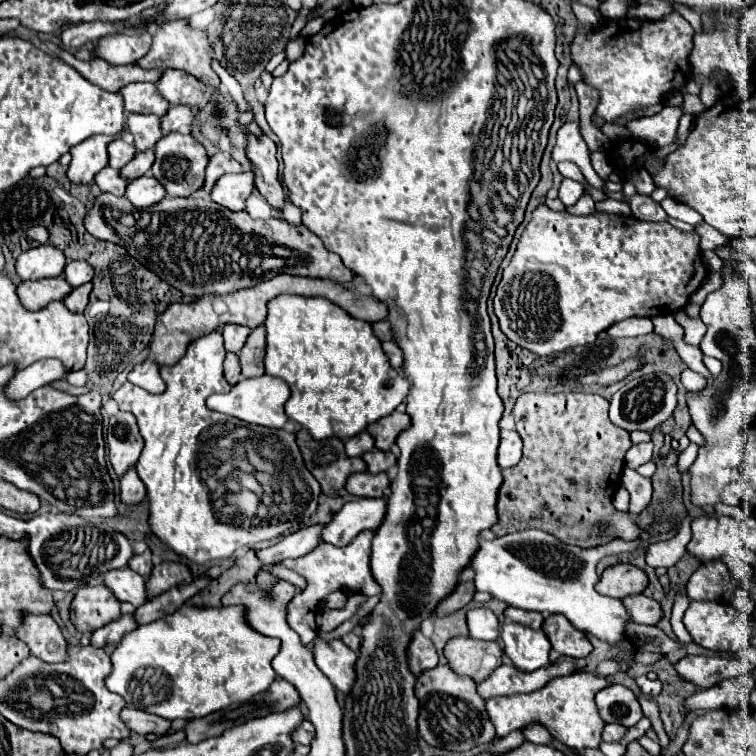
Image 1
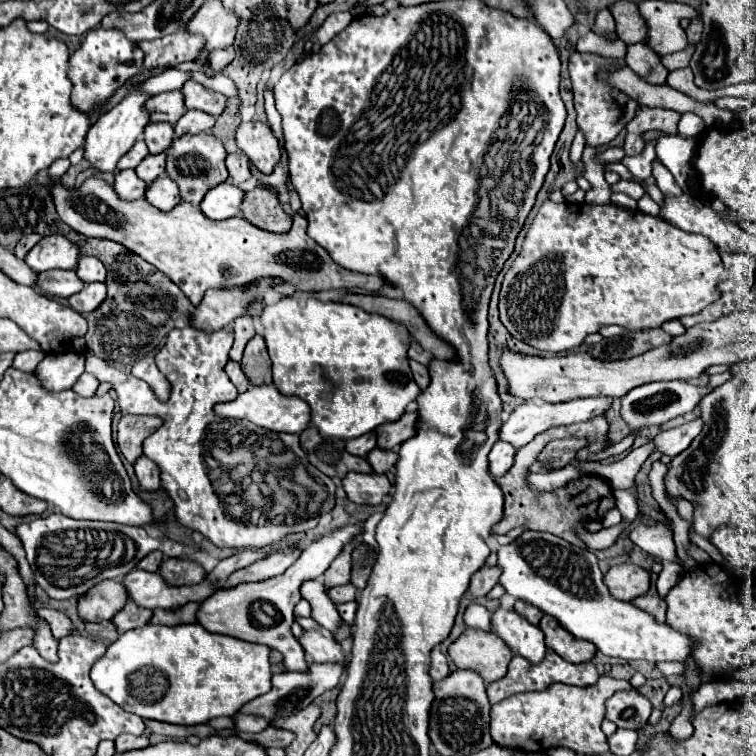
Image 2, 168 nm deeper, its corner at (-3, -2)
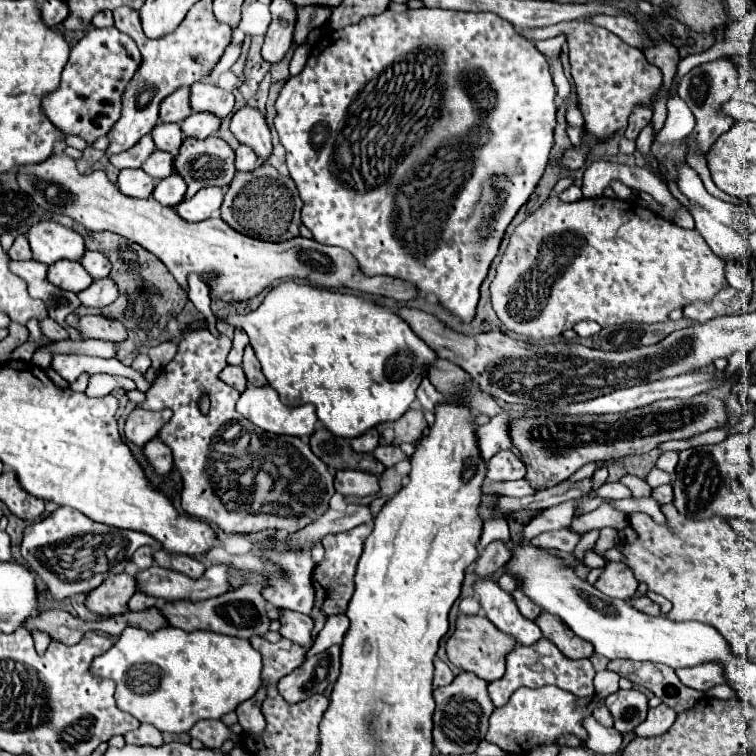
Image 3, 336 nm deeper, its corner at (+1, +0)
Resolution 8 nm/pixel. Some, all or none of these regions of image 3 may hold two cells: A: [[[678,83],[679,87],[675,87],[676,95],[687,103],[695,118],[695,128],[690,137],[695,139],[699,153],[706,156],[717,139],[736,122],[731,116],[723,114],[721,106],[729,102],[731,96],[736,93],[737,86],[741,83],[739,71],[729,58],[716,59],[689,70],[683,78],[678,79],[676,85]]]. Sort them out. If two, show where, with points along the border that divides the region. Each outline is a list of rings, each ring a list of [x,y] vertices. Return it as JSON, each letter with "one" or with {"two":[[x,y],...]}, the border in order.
{"A":"one"}

